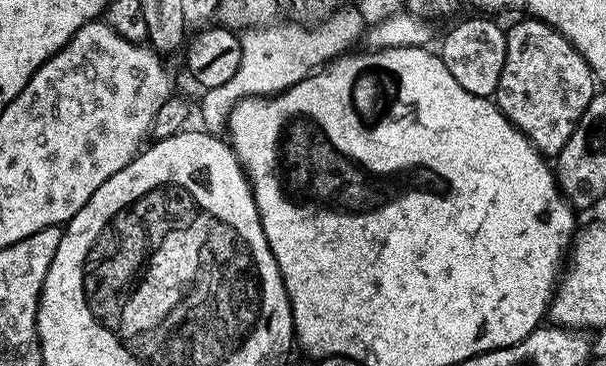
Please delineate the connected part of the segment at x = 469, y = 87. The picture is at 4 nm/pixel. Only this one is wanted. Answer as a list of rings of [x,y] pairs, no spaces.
[[[489,16],[470,17],[459,25],[454,25],[446,33],[442,41],[440,56],[444,67],[452,74],[452,79],[464,87],[473,97],[493,98],[500,83],[500,71],[504,71],[504,55],[506,54],[506,29],[496,22],[489,21]]]

